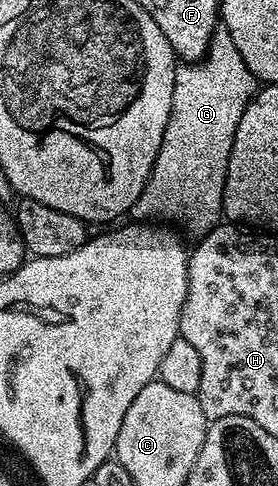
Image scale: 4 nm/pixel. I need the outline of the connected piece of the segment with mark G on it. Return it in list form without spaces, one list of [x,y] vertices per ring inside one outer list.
[[[222,24],[211,35],[209,50],[200,61],[178,64],[167,131],[163,131],[153,170],[131,210],[138,222],[152,222],[152,217],[178,221],[193,239],[216,227],[225,208],[225,176],[235,127],[239,127],[239,119],[258,88],[257,78],[235,51],[235,43]]]

